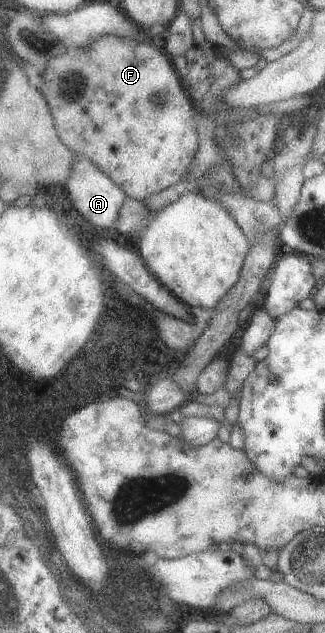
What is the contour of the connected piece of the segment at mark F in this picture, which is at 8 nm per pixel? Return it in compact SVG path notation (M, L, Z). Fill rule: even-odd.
M106 35L95 38L95 41L84 48L71 48L68 52L63 52L63 55L52 59L47 64L47 70L41 74L39 90L43 92L45 100L49 102L59 140L69 150L72 150L73 154L79 157L84 156L91 164L95 164L103 174L107 174L113 180L113 184L117 184L128 197L135 198L135 200L145 201L145 198L153 196L155 192L161 192L161 190L184 180L188 173L191 175L192 163L200 146L199 134L197 133L195 118L193 118L193 108L191 108L192 100L184 89L180 74L177 70L173 70L169 61L170 58L163 55L158 47L152 46L148 37L132 40Z

